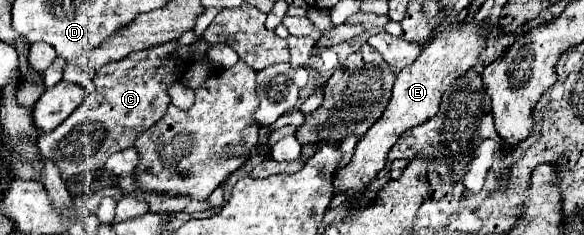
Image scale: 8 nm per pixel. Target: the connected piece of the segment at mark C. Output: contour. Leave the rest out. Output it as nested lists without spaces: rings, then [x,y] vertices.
[[[165,43],[135,51],[119,63],[101,67],[94,77],[95,91],[85,97],[67,121],[39,139],[37,147],[41,155],[59,165],[63,179],[69,179],[101,169],[109,155],[133,147],[137,135],[155,125],[171,105],[167,89],[179,81],[177,69],[187,67],[185,61],[189,61],[189,53],[189,45]]]

